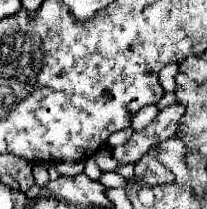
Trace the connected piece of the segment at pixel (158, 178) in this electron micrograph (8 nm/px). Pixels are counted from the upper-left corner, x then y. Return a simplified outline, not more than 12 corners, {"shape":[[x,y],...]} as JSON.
{"shape":[[153,154],[135,162],[135,180],[155,186],[175,176]]}

